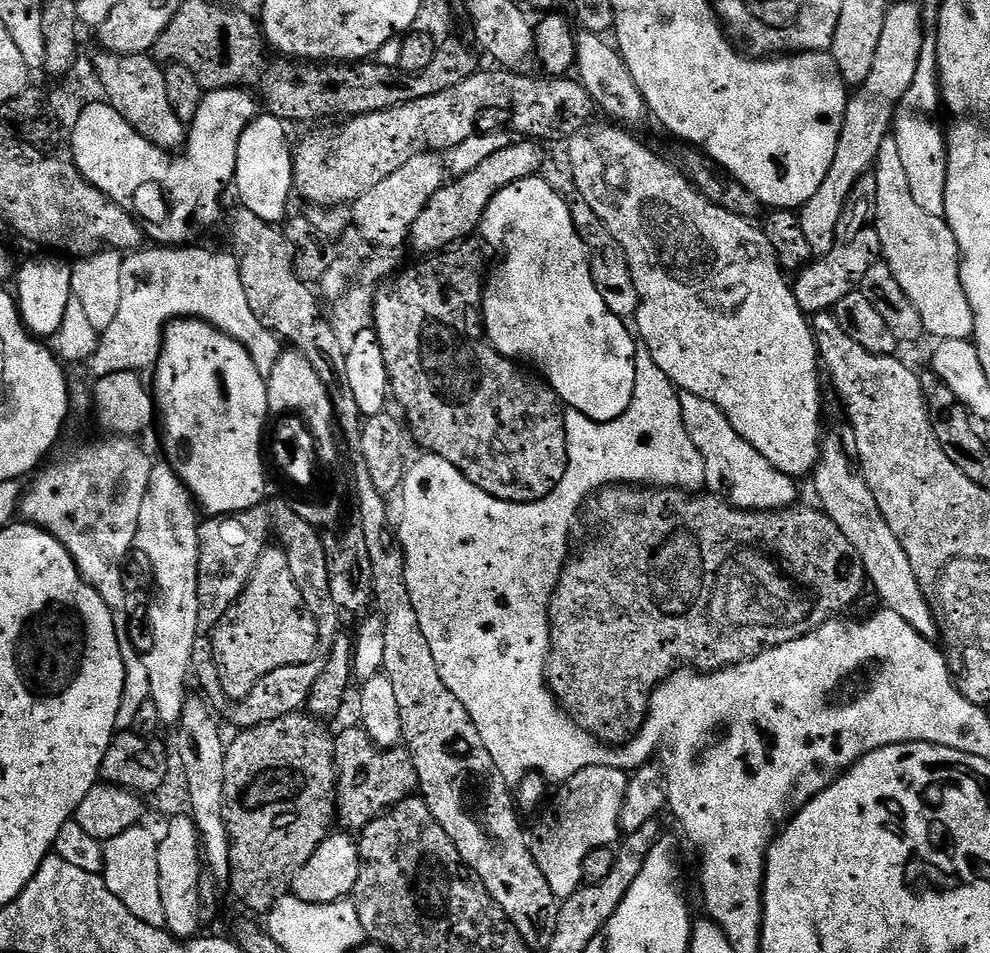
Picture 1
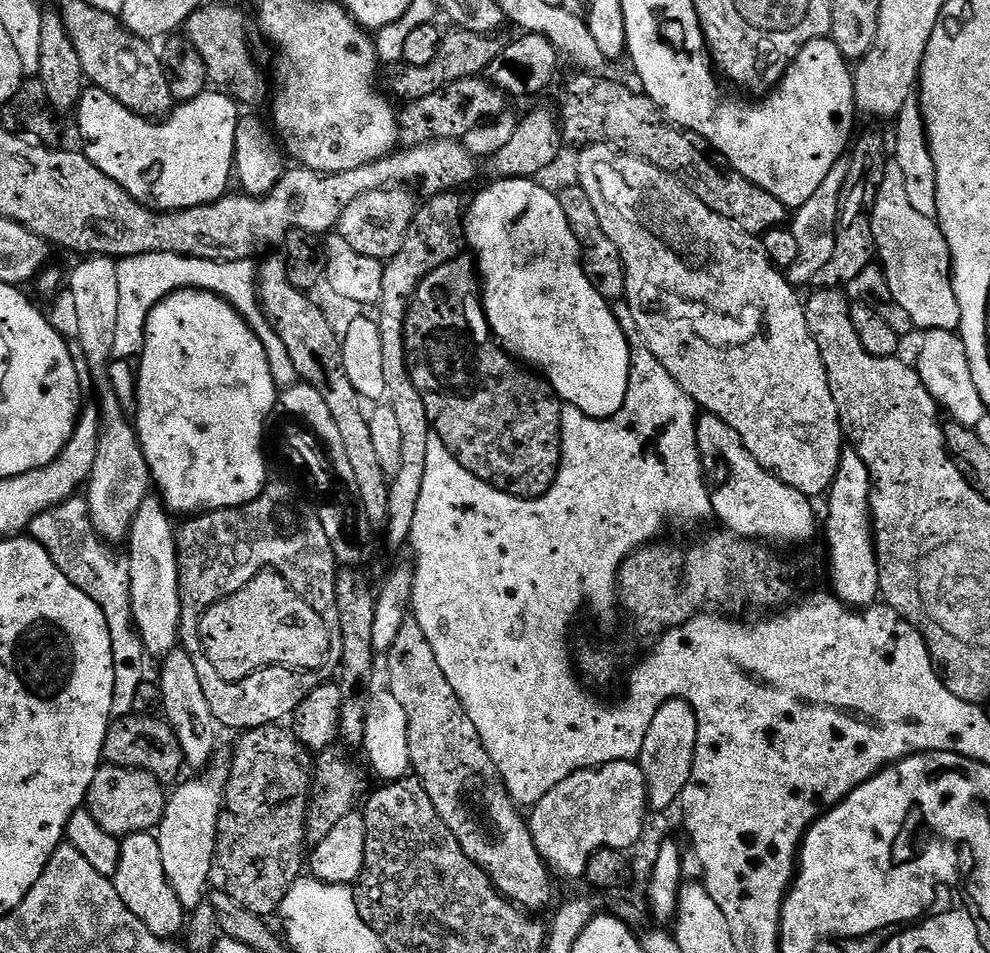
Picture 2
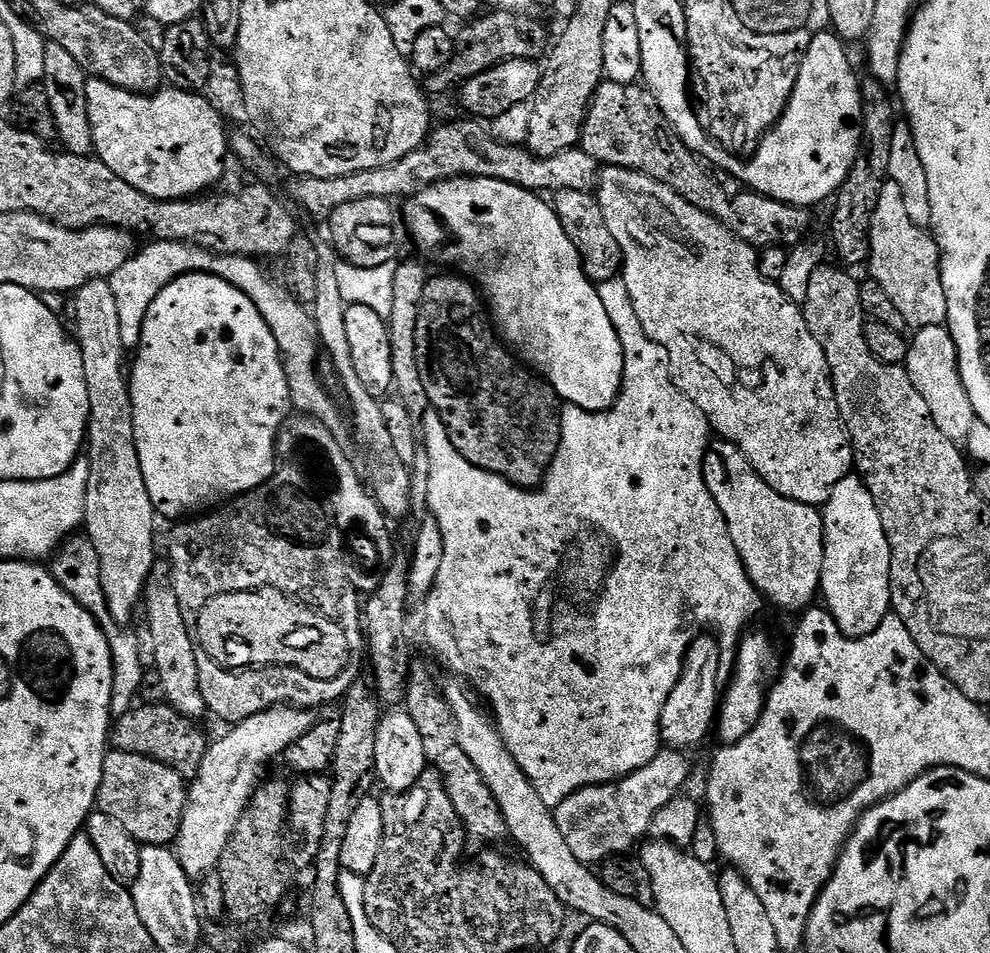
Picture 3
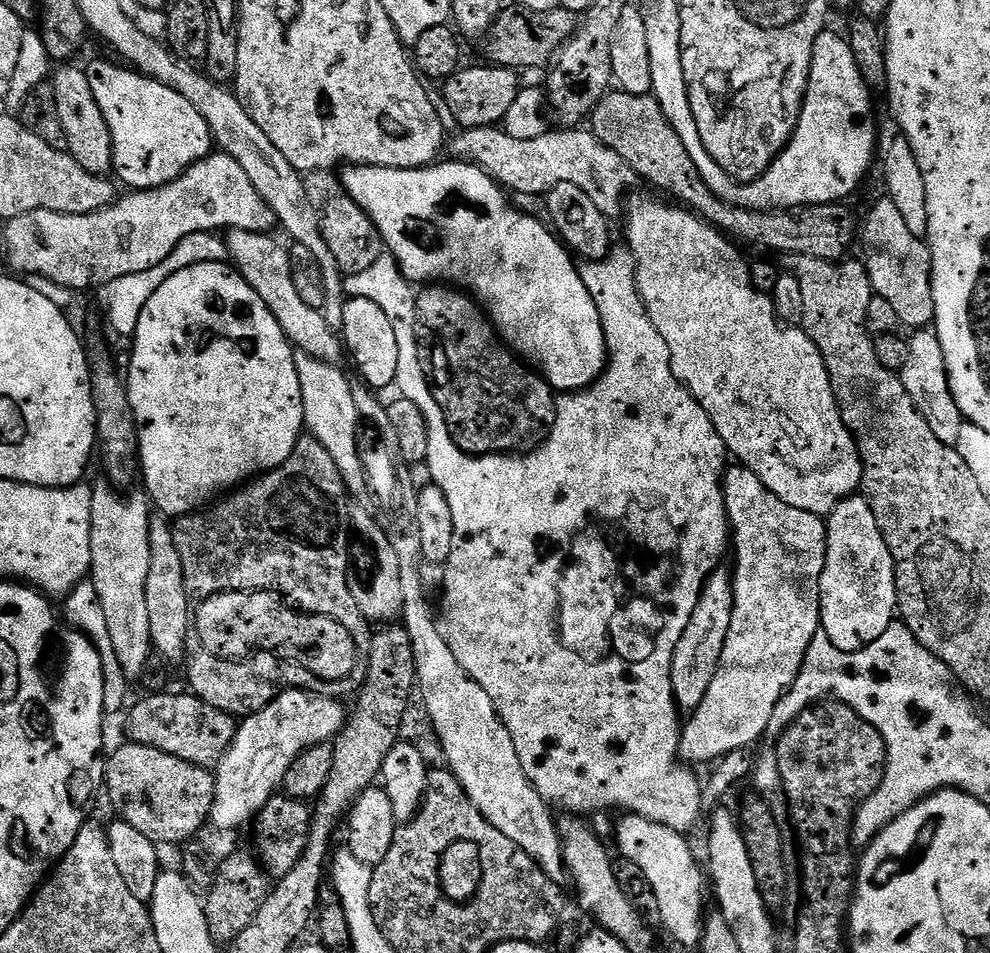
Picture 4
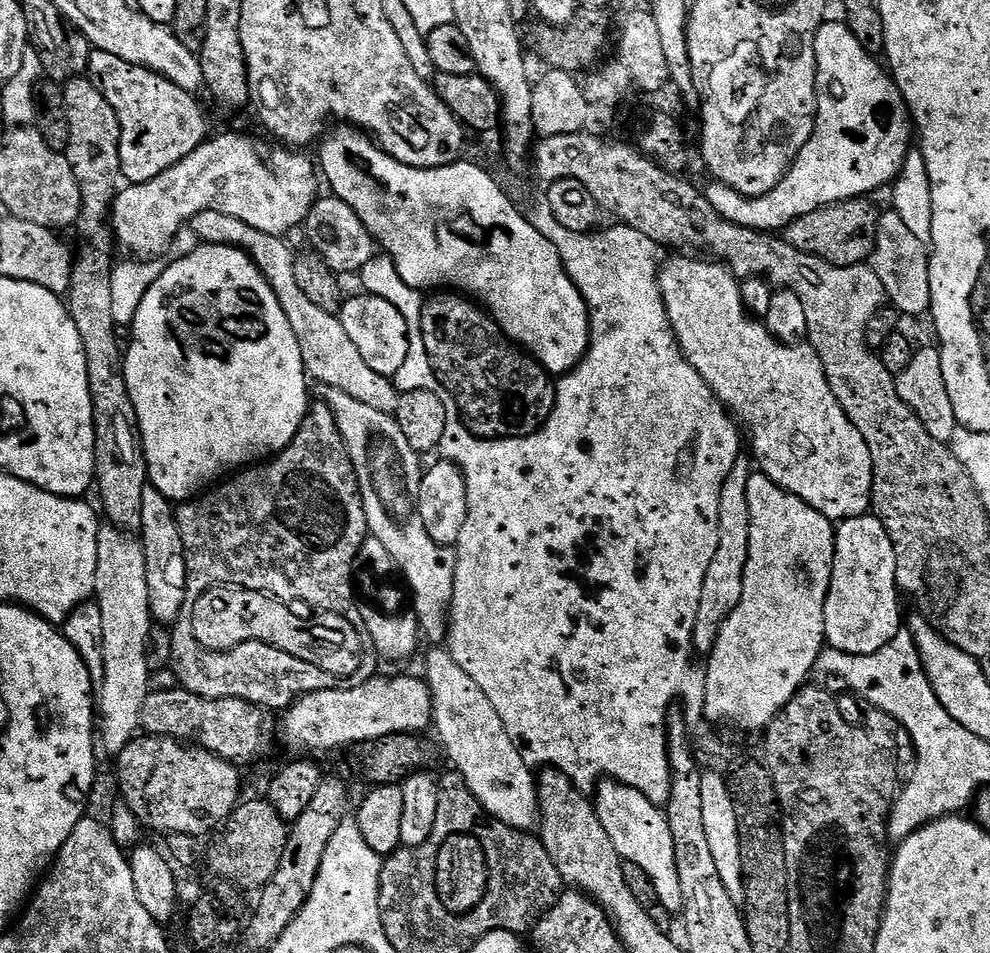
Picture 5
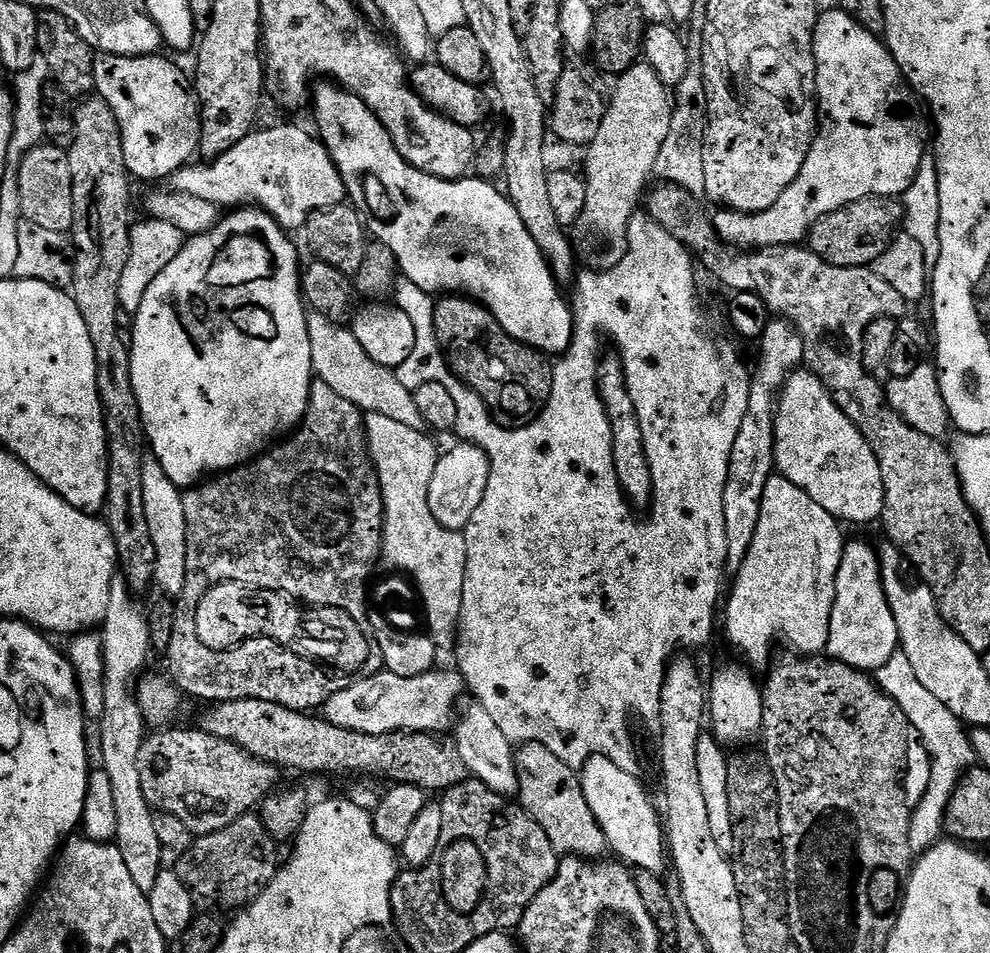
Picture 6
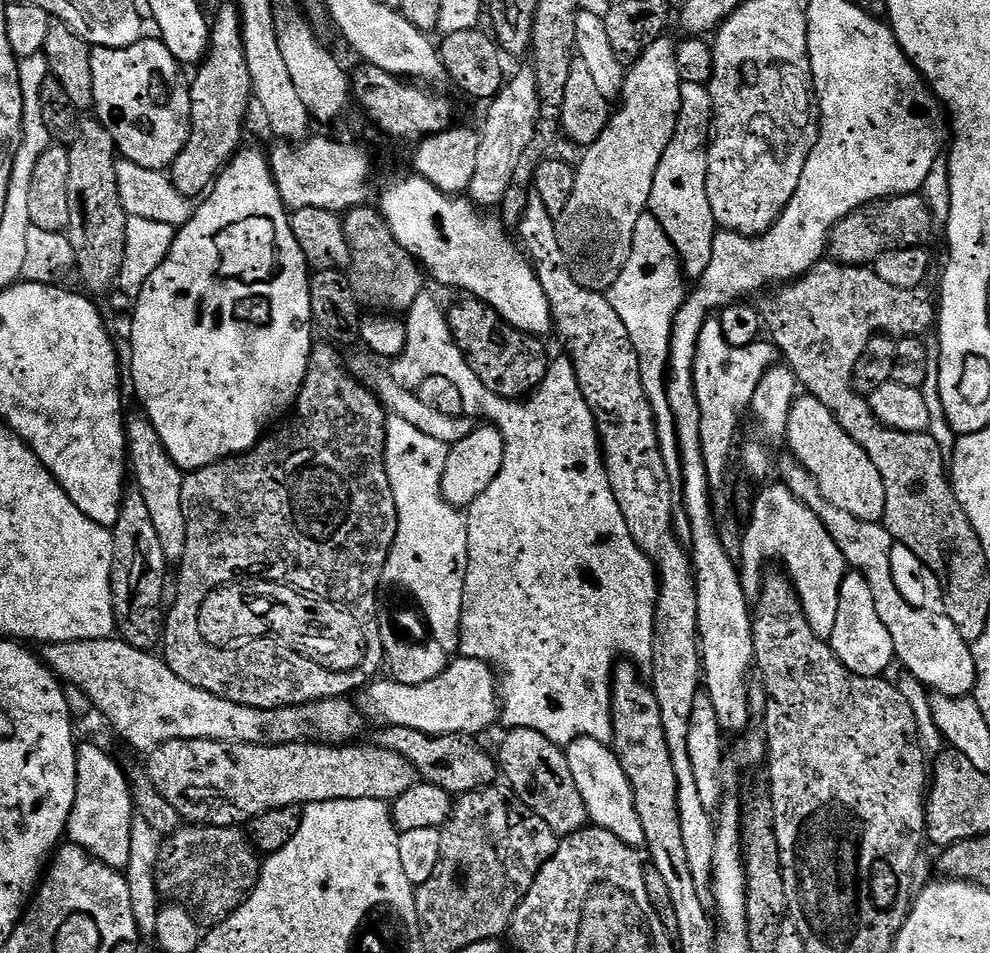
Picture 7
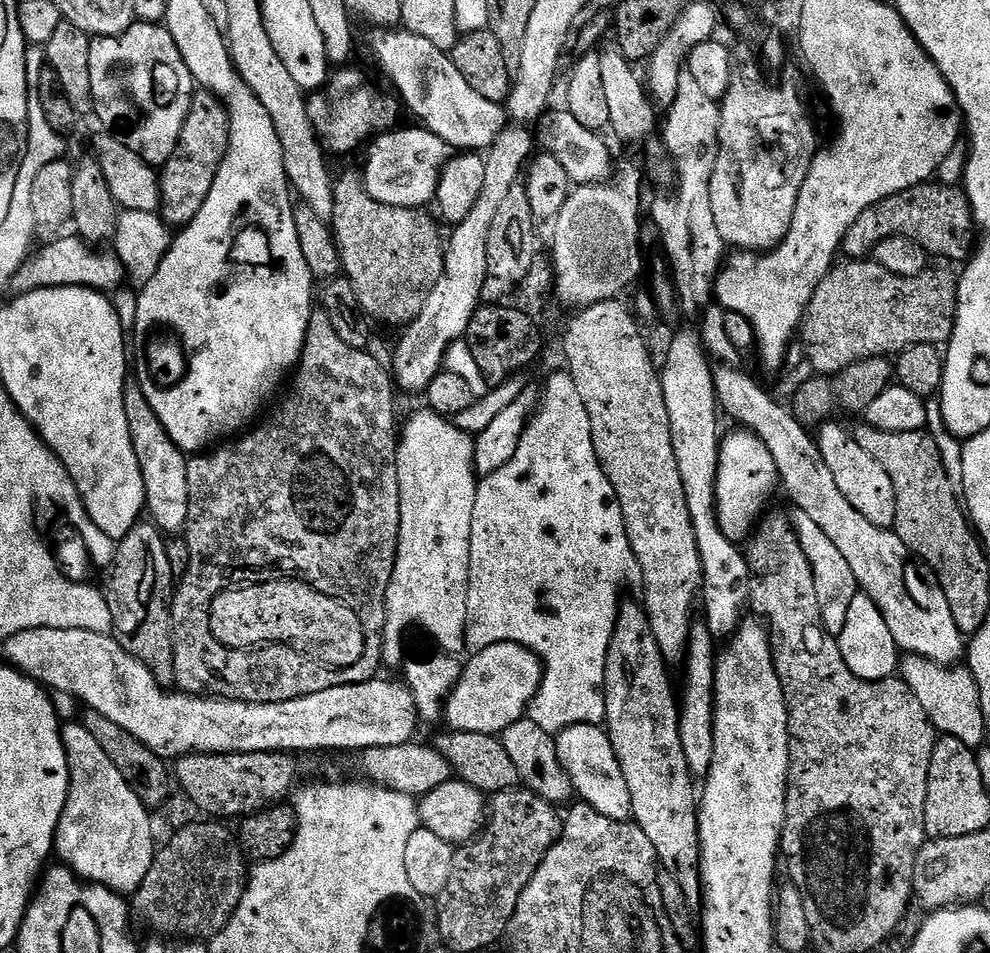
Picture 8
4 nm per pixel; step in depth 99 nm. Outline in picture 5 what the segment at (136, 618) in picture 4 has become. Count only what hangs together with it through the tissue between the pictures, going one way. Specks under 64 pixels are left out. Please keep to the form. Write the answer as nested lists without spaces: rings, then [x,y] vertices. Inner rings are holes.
[[[101,527],[94,602],[102,610],[104,680],[98,685],[98,740],[111,754],[120,753],[141,731],[142,706],[150,691],[146,666],[147,638],[154,621],[146,582],[146,554],[135,535]]]

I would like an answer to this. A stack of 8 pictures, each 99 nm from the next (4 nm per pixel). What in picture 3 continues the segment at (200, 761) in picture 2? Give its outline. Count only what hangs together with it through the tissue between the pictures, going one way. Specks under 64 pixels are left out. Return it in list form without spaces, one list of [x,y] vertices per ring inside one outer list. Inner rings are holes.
[[[167,563],[153,564],[148,585],[144,587],[142,612],[148,615],[148,636],[152,639],[152,660],[156,663],[153,664],[154,670],[158,678],[162,678],[166,703],[189,720],[199,721],[206,709],[198,686],[198,644],[189,617],[179,608],[178,596],[172,585],[172,571]]]

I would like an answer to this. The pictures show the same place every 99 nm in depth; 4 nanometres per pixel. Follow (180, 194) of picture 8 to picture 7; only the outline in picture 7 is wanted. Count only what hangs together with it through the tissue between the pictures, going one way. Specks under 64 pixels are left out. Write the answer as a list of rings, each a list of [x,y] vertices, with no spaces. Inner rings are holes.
[[[228,2],[217,10],[216,20],[214,16],[210,24],[208,55],[195,72],[196,77],[191,77],[188,90],[192,132],[188,135],[186,146],[182,146],[182,154],[178,154],[170,169],[174,186],[189,198],[203,197],[240,151],[248,103],[251,105],[254,100],[250,66],[246,64],[246,50],[242,42],[240,10],[235,3]]]

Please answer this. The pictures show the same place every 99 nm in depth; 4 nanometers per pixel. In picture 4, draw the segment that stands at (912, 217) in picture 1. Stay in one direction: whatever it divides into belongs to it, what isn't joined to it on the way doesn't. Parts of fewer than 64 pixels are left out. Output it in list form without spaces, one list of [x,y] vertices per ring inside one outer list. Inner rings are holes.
[[[881,198],[868,212],[868,217],[862,220],[862,240],[864,236],[864,256],[862,263],[868,270],[868,277],[872,283],[872,291],[875,295],[886,298],[890,307],[898,313],[901,325],[908,330],[924,330],[936,319],[936,303],[932,293],[932,255],[927,243],[921,237],[916,236],[906,227],[906,222],[894,206],[894,202],[887,198]]]

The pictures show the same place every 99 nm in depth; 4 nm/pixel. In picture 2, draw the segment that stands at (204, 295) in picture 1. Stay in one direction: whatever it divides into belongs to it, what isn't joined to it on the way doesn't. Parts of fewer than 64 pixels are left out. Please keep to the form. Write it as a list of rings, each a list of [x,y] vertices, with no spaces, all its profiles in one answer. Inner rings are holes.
[[[138,254],[123,257],[117,263],[118,270],[118,327],[114,333],[113,357],[117,360],[131,361],[139,357],[144,348],[144,327],[150,318],[150,310],[158,306],[172,292],[195,290],[212,292],[221,296],[227,304],[235,308],[254,330],[254,334],[262,342],[266,350],[266,358],[270,362],[270,370],[274,374],[277,389],[291,388],[298,377],[294,370],[294,362],[290,362],[290,350],[286,350],[286,342],[278,338],[272,323],[260,303],[258,295],[258,268],[252,260],[207,260],[182,254]]]

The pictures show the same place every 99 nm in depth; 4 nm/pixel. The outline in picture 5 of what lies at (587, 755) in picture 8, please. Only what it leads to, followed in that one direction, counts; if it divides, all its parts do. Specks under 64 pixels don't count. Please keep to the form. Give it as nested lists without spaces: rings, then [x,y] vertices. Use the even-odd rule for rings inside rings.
[[[607,778],[601,780],[595,789],[594,803],[598,818],[606,834],[610,834],[610,842],[614,842],[614,850],[618,850],[621,861],[629,860],[634,862],[634,866],[642,866],[642,870],[646,870],[654,882],[654,894],[658,894],[658,902],[662,902],[668,912],[679,913],[684,907],[682,882],[678,880],[674,838],[670,834],[665,809],[650,802],[646,794]]]

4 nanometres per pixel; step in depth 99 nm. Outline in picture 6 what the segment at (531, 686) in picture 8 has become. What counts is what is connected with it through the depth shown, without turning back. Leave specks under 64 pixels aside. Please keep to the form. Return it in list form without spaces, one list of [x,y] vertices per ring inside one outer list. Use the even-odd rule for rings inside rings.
[[[383,670],[373,677],[359,677],[353,679],[346,690],[339,690],[322,707],[323,719],[329,720],[334,726],[342,726],[342,730],[358,730],[362,734],[386,734],[387,732],[430,732],[444,734],[453,727],[458,716],[456,703],[460,695],[466,692],[464,677],[459,671],[440,672],[433,670],[426,674],[418,674],[414,678],[398,678],[398,674],[390,674]]]

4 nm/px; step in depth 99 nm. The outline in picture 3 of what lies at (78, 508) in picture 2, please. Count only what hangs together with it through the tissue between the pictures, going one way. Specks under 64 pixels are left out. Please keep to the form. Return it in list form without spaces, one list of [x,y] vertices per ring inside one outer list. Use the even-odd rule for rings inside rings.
[[[69,538],[60,545],[51,561],[53,564],[50,564],[50,571],[53,578],[66,590],[66,594],[73,596],[99,622],[101,630],[106,634],[112,655],[112,669],[114,670],[111,710],[113,717],[119,718],[126,715],[134,707],[140,694],[142,678],[146,671],[144,660],[140,657],[140,640],[134,633],[128,632],[132,630],[117,624],[106,606],[106,594],[100,585],[98,552],[94,550],[94,546],[87,538],[76,539]]]

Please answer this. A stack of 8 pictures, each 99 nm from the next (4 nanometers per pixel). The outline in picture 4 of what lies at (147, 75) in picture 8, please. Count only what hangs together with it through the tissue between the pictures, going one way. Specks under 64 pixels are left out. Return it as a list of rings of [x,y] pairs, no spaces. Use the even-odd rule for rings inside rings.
[[[96,60],[86,68],[94,102],[98,102],[98,110],[102,110],[112,135],[114,176],[132,190],[161,188],[213,151],[212,132],[206,126],[206,118],[182,94],[151,76],[123,67],[108,60]]]

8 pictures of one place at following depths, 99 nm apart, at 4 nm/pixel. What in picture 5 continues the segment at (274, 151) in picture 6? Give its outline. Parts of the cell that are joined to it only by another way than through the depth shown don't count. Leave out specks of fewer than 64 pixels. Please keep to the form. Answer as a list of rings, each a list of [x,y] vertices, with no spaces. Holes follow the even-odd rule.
[[[228,132],[225,136],[214,136],[215,135],[205,139],[204,143],[197,146],[191,154],[186,158],[182,158],[182,162],[178,162],[170,170],[158,174],[158,178],[154,178],[149,184],[128,184],[127,186],[121,187],[120,191],[117,193],[115,202],[112,203],[112,214],[110,217],[114,240],[119,247],[121,244],[121,246],[128,251],[128,254],[136,258],[163,257],[172,244],[172,239],[175,238],[196,215],[202,214],[202,212],[206,210],[218,210],[218,214],[230,214],[230,218],[242,218],[242,222],[246,222],[246,226],[254,226],[254,230],[262,230],[262,234],[270,234],[271,236],[279,236],[281,238],[287,237],[289,235],[287,232],[292,232],[295,228],[299,229],[301,225],[303,225],[305,218],[308,216],[308,212],[318,199],[318,193],[316,193],[316,176],[318,180],[317,165],[313,163],[313,161],[311,164],[311,162],[304,157],[305,153],[303,151],[284,150],[288,152],[280,152],[276,156],[275,172],[275,170],[260,157],[260,152],[256,149],[254,141],[247,140],[246,137],[239,136],[236,132]]]

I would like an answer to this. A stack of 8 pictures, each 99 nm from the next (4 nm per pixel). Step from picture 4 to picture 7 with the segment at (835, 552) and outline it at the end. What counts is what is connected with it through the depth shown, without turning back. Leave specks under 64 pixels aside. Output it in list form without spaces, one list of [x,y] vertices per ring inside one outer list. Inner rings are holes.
[[[849,571],[843,580],[842,590],[839,591],[837,621],[834,622],[834,633],[829,644],[843,665],[860,677],[881,677],[887,673],[885,671],[890,664],[895,663],[896,652],[890,630],[883,625],[882,618],[875,609],[870,584],[858,571]]]

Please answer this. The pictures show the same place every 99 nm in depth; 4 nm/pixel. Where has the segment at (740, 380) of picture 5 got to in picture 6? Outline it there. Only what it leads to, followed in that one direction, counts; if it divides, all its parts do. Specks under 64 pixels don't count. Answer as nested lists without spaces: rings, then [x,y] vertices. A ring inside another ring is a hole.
[[[793,372],[778,397],[774,454],[775,471],[794,482],[798,490],[806,490],[834,519],[848,525],[877,523],[883,517],[884,487],[878,458],[858,426],[836,404],[836,397],[812,372]]]

